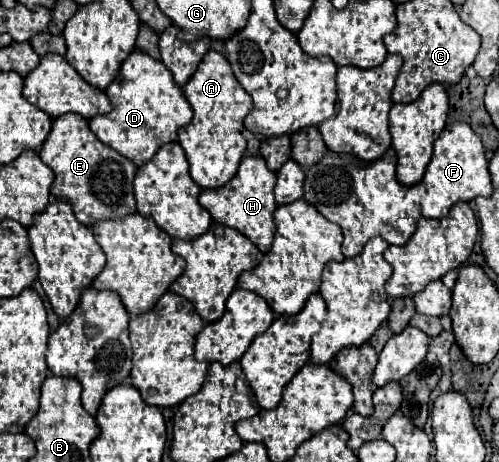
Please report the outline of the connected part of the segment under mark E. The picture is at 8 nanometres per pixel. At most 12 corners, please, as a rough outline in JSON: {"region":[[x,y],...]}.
{"region":[[80,114],[54,120],[40,158],[76,220],[136,212],[136,166]]}

